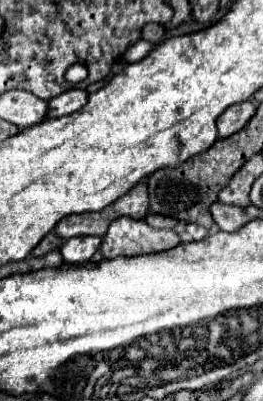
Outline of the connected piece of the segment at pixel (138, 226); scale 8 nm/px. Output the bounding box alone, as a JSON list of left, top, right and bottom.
[100,217,180,259]

